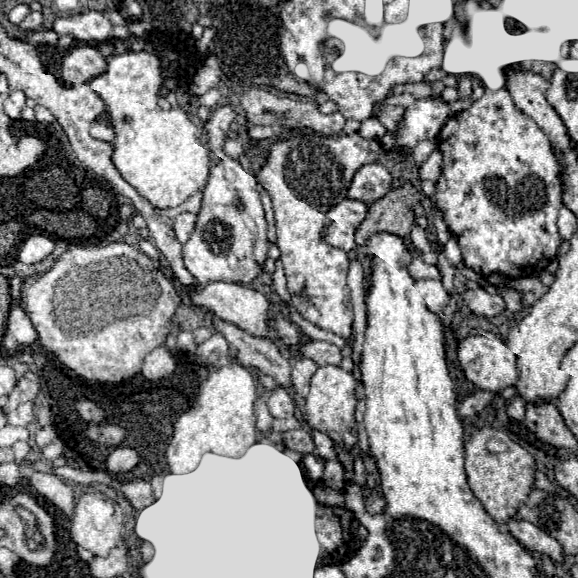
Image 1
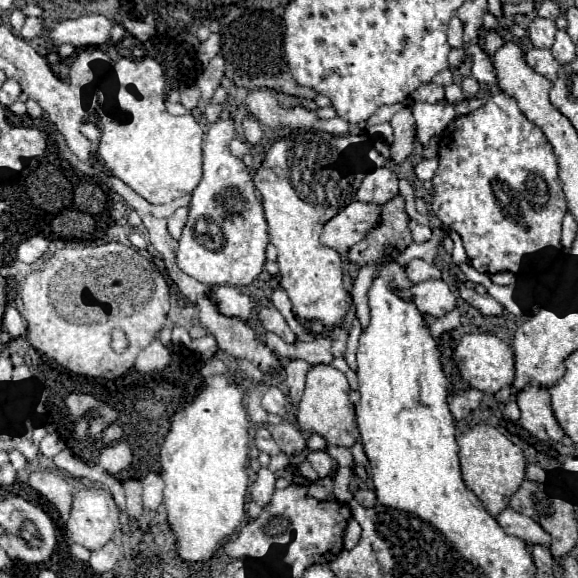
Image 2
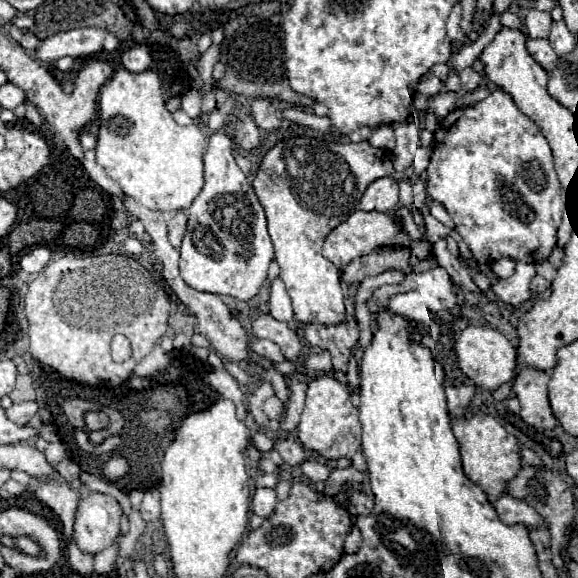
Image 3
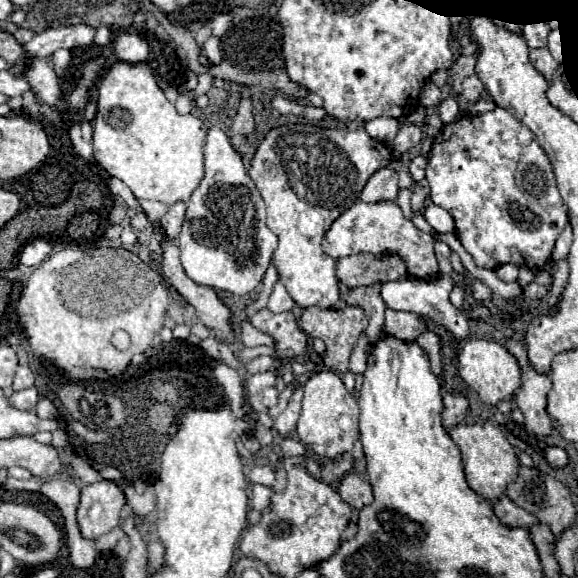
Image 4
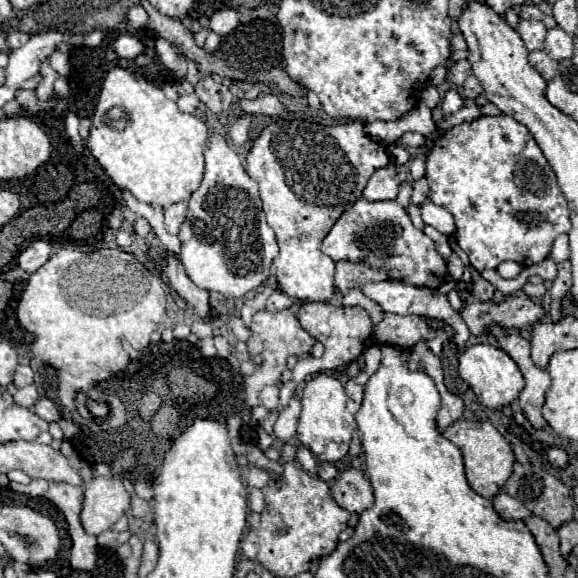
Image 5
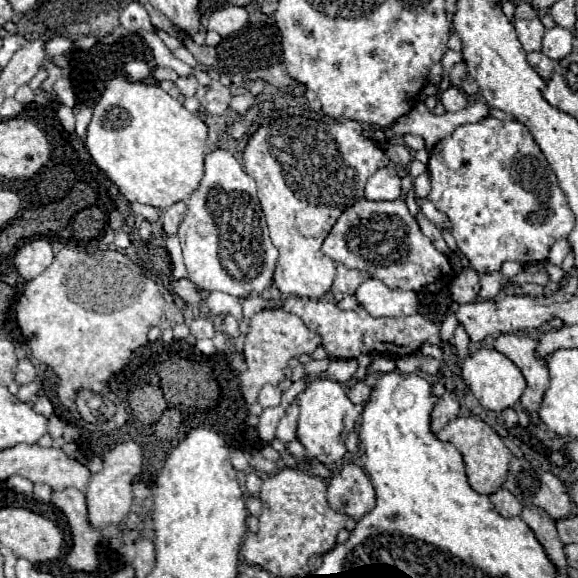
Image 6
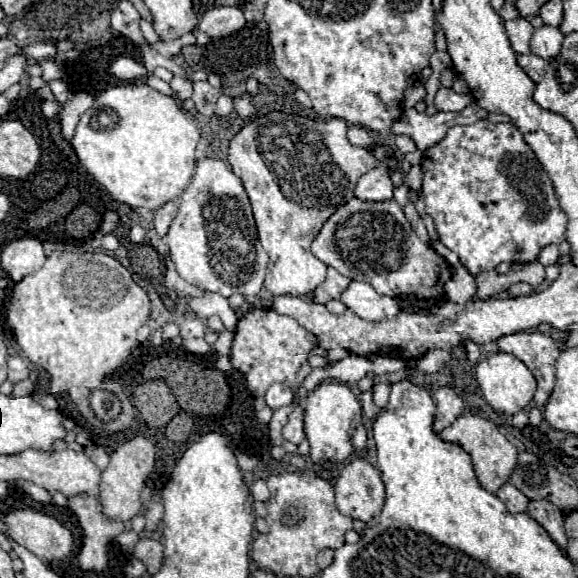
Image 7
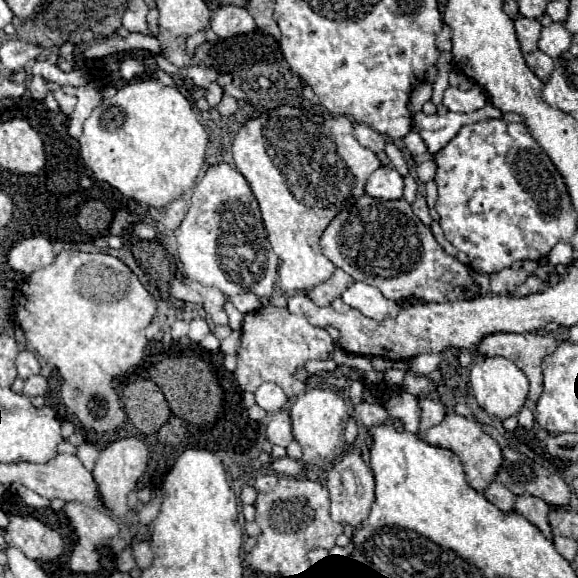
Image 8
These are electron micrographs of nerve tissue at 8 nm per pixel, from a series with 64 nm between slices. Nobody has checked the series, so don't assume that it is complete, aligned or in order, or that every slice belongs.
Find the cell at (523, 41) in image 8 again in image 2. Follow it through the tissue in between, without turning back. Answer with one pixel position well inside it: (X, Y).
(542, 32)

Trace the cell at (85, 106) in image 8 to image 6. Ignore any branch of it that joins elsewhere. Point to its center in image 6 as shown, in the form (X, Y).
(83, 116)

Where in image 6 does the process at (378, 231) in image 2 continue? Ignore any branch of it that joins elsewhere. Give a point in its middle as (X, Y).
(347, 282)

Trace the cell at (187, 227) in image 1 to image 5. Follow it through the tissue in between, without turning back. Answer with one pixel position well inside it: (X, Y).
(175, 216)

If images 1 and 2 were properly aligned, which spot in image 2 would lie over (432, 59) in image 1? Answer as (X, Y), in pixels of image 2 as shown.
(438, 62)

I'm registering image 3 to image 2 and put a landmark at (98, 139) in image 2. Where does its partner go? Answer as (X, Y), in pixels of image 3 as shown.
(99, 148)

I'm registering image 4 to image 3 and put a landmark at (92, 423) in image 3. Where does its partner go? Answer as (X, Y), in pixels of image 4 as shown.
(91, 414)

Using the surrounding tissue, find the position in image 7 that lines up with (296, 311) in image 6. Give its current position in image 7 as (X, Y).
(287, 312)

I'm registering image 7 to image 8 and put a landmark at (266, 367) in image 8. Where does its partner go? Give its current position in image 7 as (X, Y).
(275, 366)

